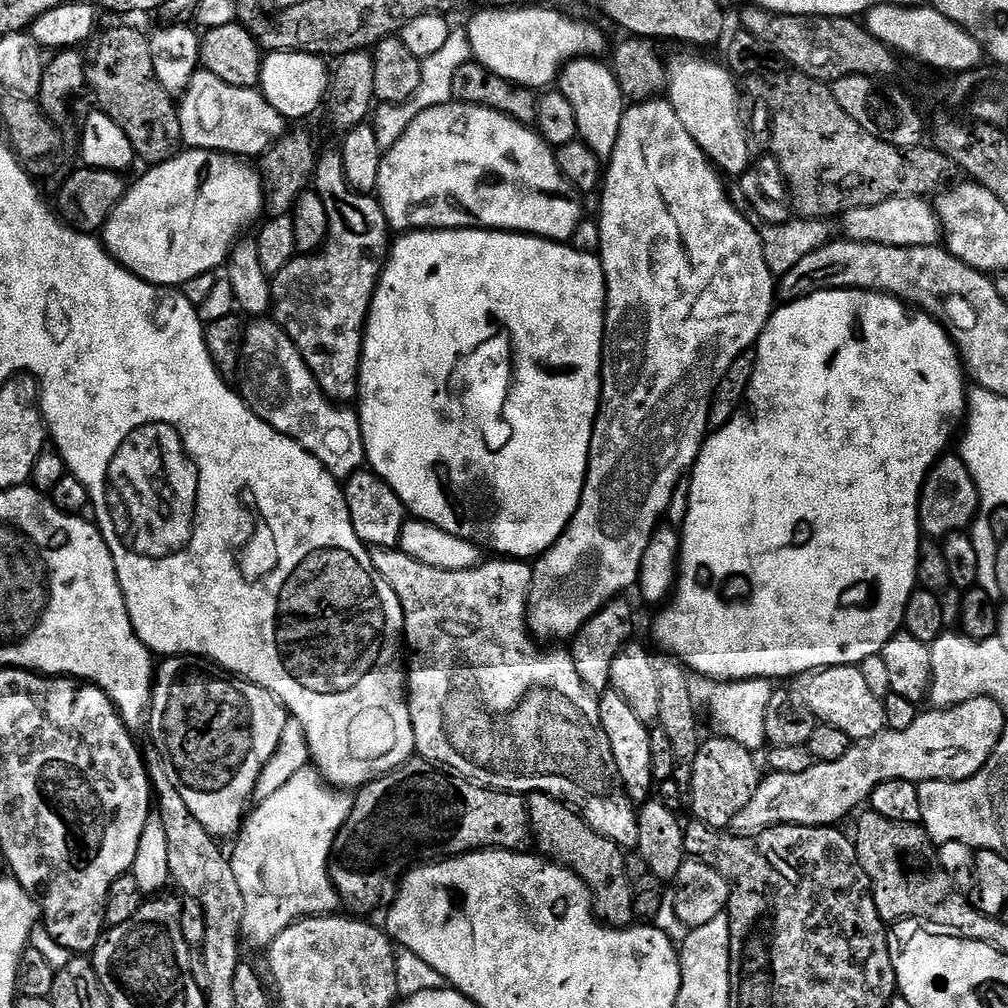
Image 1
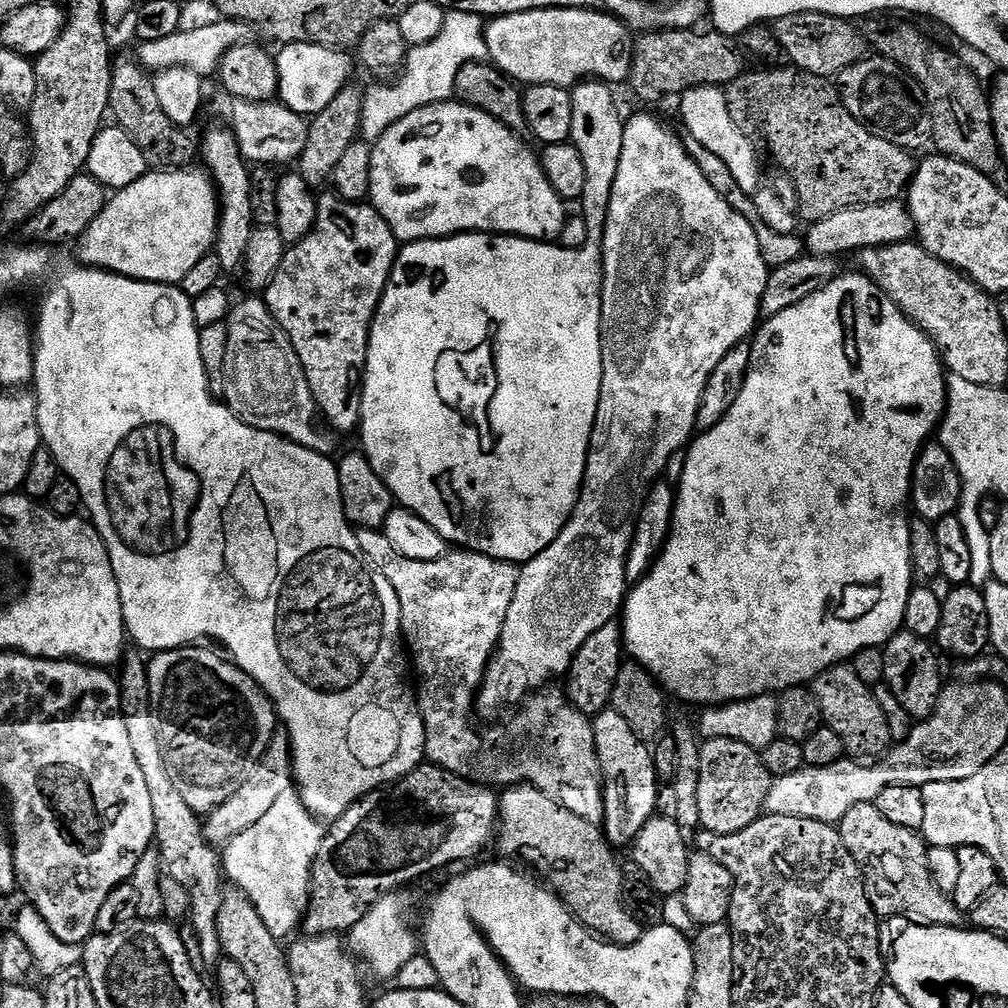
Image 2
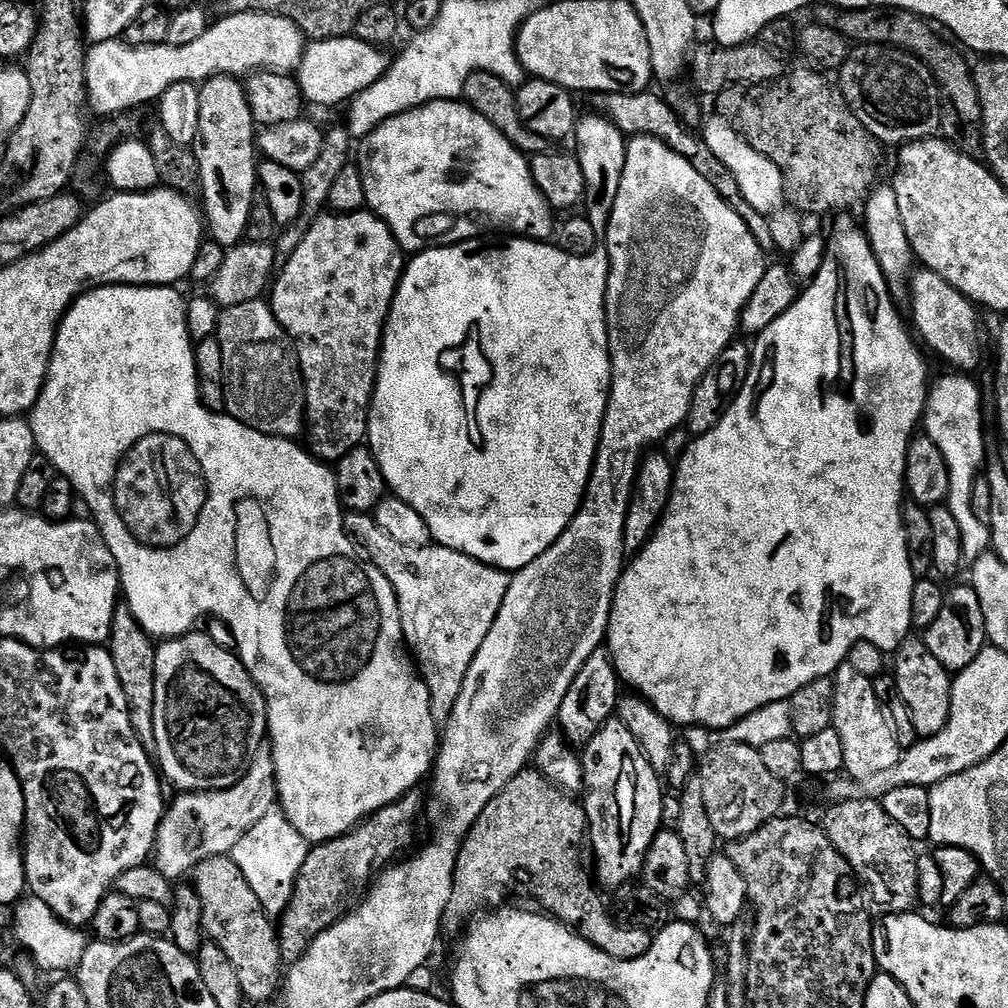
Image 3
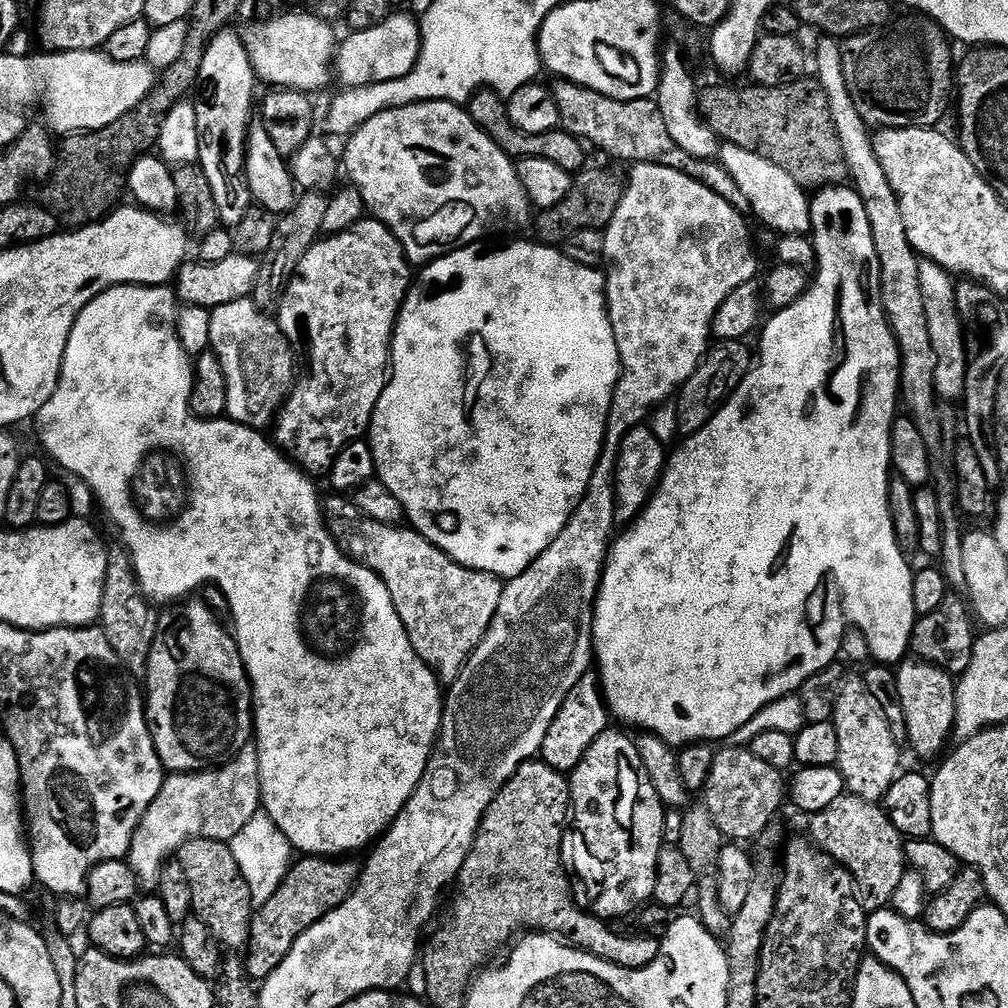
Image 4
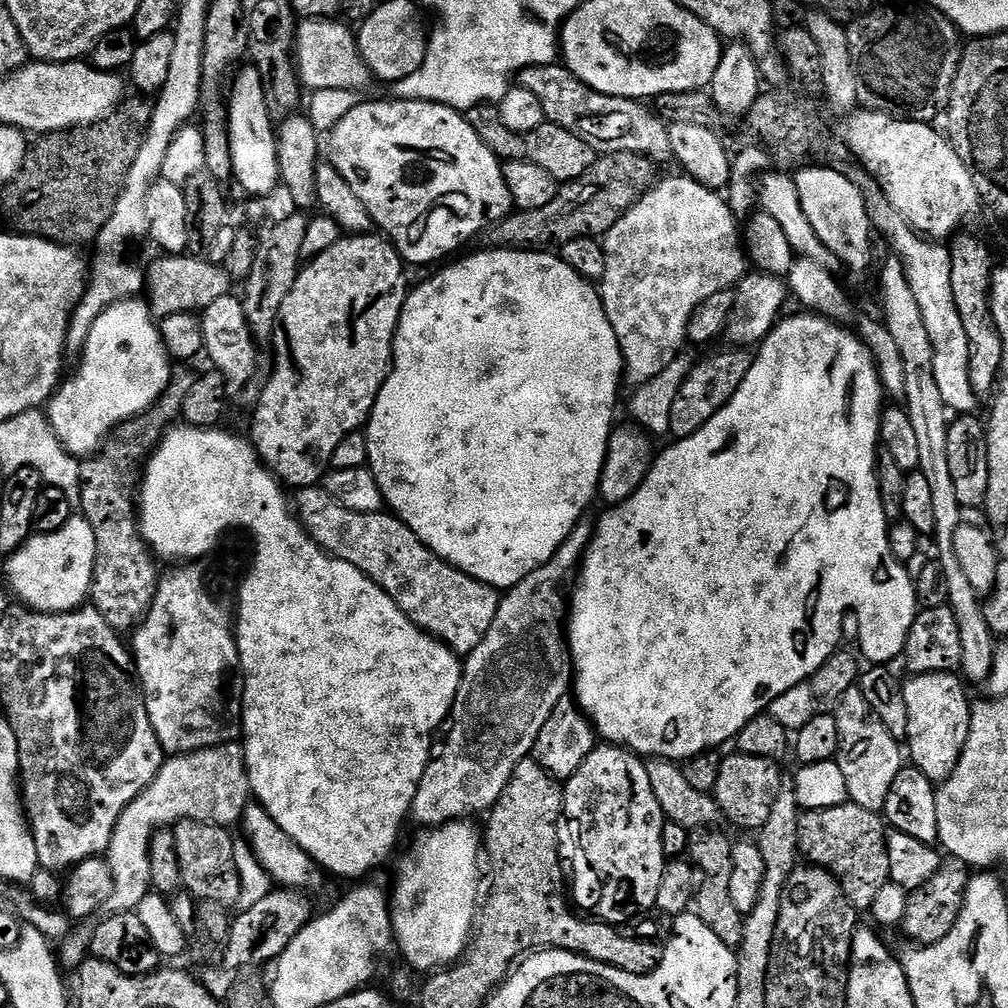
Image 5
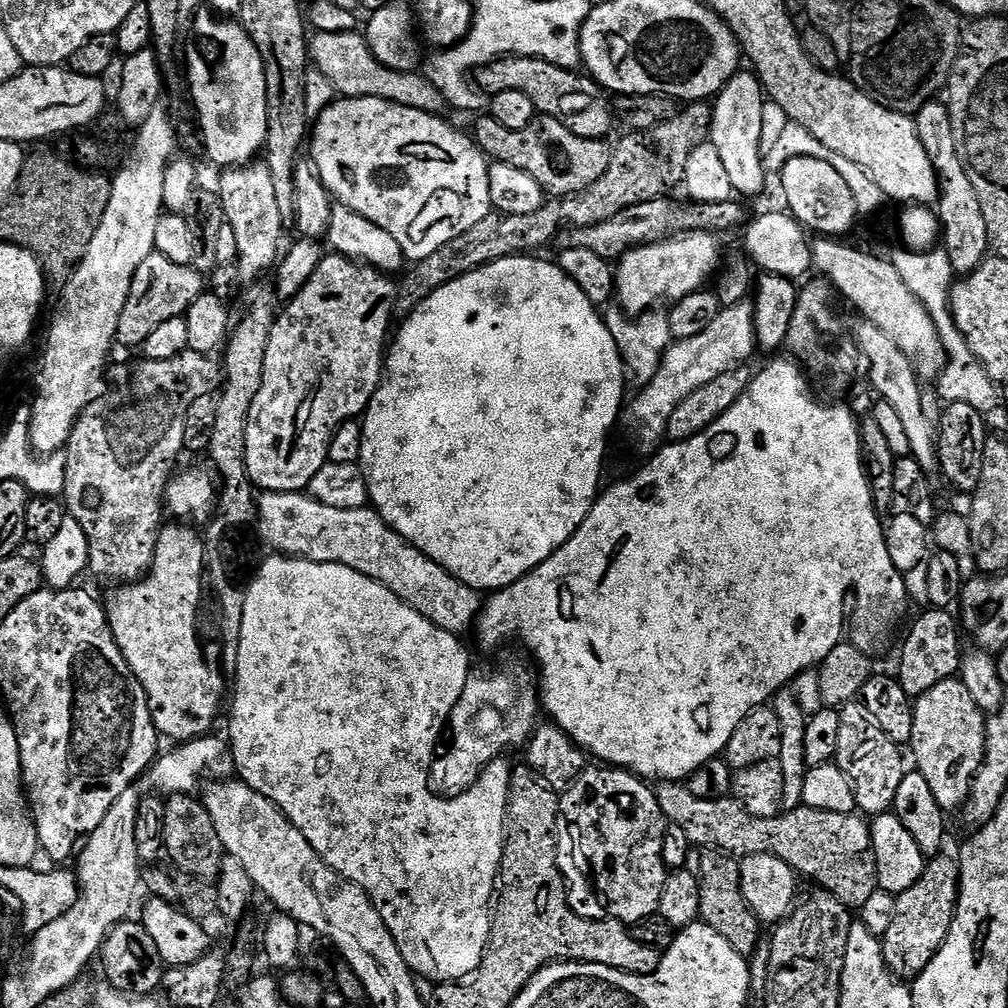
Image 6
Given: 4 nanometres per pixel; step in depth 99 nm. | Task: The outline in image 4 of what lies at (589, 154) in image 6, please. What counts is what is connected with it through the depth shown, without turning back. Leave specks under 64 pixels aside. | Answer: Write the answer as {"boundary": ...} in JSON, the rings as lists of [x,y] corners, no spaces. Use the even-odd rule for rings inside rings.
{"boundary":[[[481,88],[479,92],[475,92],[472,99],[467,101],[466,110],[470,114],[470,118],[474,118],[476,125],[508,156],[513,158],[523,158],[525,156],[546,158],[546,162],[555,162],[557,166],[562,166],[562,170],[573,174],[579,173],[585,167],[585,145],[577,136],[572,136],[563,130],[547,132],[546,134],[526,134],[518,131],[518,129],[512,127],[510,122],[505,97],[499,96],[490,88]]]}

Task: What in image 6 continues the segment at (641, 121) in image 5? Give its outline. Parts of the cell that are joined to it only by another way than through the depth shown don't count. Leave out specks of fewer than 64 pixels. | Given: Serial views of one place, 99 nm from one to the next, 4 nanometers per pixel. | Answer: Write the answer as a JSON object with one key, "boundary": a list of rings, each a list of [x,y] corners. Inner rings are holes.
{"boundary":[[[502,56],[476,69],[474,84],[488,98],[502,94],[502,90],[518,90],[521,94],[526,94],[530,102],[534,102],[539,115],[553,116],[555,120],[566,125],[575,136],[584,136],[587,140],[604,140],[612,124],[614,125],[613,105],[610,100],[607,100],[609,97],[605,89],[601,88],[591,76],[587,74],[579,76],[580,74],[579,71],[571,68],[559,68],[557,64],[539,60],[537,56]]]}

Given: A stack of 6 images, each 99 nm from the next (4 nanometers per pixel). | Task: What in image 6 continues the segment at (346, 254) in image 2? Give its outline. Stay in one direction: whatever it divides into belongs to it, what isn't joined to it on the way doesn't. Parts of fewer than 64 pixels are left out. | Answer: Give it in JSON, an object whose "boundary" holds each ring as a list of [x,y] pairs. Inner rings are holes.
{"boundary":[[[339,254],[325,255],[321,260],[318,270],[302,286],[300,293],[294,299],[287,301],[285,312],[277,315],[272,329],[270,330],[270,342],[266,346],[266,370],[262,374],[262,390],[254,398],[250,406],[250,418],[246,422],[246,470],[248,477],[252,479],[257,489],[265,492],[301,492],[308,487],[308,483],[322,470],[322,466],[328,463],[328,451],[334,434],[348,420],[363,417],[368,410],[368,404],[374,398],[377,388],[380,387],[382,373],[386,368],[386,345],[390,340],[388,327],[394,321],[396,310],[396,297],[398,295],[398,284],[391,275],[378,272],[375,268],[367,267],[355,260],[349,260]]]}

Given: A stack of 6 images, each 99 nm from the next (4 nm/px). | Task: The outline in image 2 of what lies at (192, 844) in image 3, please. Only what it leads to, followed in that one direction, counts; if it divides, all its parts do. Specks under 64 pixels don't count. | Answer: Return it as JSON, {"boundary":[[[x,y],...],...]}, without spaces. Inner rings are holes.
{"boundary":[[[280,726],[272,736],[260,767],[234,795],[226,798],[224,804],[218,805],[213,812],[207,813],[203,830],[208,843],[213,846],[223,846],[228,841],[238,838],[242,830],[250,830],[250,826],[254,826],[254,822],[259,822],[274,807],[274,802],[278,802],[278,797],[290,791],[293,784],[292,742],[288,739],[287,728]]]}

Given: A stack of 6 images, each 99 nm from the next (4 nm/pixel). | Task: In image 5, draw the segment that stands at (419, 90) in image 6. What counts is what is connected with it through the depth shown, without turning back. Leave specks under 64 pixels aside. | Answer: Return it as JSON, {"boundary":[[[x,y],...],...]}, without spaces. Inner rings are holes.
{"boundary":[[[306,20],[296,29],[294,63],[300,83],[308,90],[338,90],[359,93],[374,77],[360,57],[357,37],[347,23],[336,20]]]}

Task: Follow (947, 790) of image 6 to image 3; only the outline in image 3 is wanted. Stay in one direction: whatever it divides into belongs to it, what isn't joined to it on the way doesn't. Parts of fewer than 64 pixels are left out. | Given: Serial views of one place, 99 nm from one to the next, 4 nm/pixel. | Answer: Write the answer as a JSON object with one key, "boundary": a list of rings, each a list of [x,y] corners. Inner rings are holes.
{"boundary":[[[923,639],[903,640],[900,647],[895,649],[894,656],[896,656],[896,669],[894,669],[896,689],[902,702],[906,702],[910,710],[910,722],[914,722],[917,737],[938,734],[938,730],[942,730],[942,726],[946,726],[950,718],[953,677],[942,666],[942,662],[938,662],[938,658],[934,658],[934,654],[926,650]]]}

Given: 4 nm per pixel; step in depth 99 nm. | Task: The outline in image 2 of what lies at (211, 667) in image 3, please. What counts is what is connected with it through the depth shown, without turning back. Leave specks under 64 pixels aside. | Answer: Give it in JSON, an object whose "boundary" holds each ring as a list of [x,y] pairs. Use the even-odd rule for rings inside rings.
{"boundary":[[[189,646],[155,653],[148,660],[148,677],[152,710],[160,725],[160,745],[168,769],[180,785],[182,798],[186,798],[198,814],[207,814],[224,804],[226,798],[234,795],[260,767],[277,730],[278,717],[272,701],[254,677],[243,672],[231,659],[200,647]]]}

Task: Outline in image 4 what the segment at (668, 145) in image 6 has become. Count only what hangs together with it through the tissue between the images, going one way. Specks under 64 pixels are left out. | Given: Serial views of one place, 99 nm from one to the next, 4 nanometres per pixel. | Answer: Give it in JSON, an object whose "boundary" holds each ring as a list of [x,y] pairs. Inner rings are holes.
{"boundary":[[[596,168],[593,172],[584,170],[573,179],[570,194],[558,206],[543,209],[535,217],[534,229],[541,241],[549,246],[563,245],[570,234],[578,234],[578,230],[590,230],[591,228],[605,229],[614,218],[614,210],[618,210],[620,199],[624,197],[625,185],[612,172],[603,172]]]}

